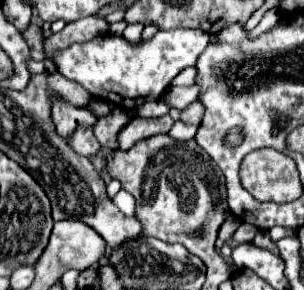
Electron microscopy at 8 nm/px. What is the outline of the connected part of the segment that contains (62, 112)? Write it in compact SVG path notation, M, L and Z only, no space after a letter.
M52 94L52 122L60 136L70 136L78 124L94 124L94 116L80 106L66 102L60 94Z

